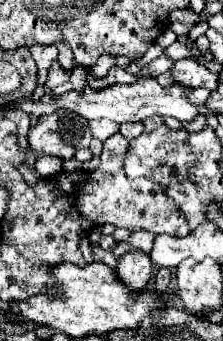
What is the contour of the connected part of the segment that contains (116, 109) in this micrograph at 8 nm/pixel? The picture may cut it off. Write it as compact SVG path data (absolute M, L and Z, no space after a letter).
M138 79L132 85L110 85L100 91L94 91L86 85L82 95L78 95L76 91L70 91L56 99L52 99L52 95L46 93L42 97L42 101L56 103L58 107L76 111L78 115L84 115L86 119L110 119L116 123L126 123L126 121L142 121L142 119L154 117L154 115L162 115L162 117L170 115L180 121L192 121L194 117L200 115L200 111L198 111L198 105L194 105L188 99L188 91L190 91L190 87L186 87L182 83L174 83L170 87L160 87L156 79Z

